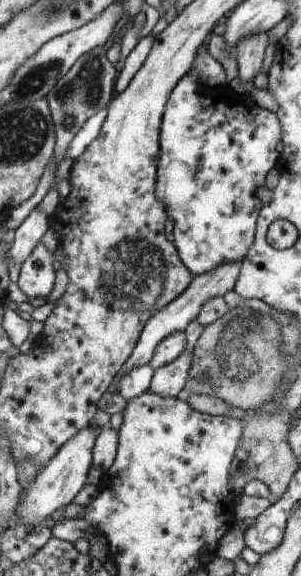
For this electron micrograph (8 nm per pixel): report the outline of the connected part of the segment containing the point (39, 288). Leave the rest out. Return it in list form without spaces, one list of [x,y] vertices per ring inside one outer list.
[[[40,243],[21,267],[17,281],[19,289],[34,299],[48,297],[56,283],[54,261],[57,260],[54,253],[44,243]]]

